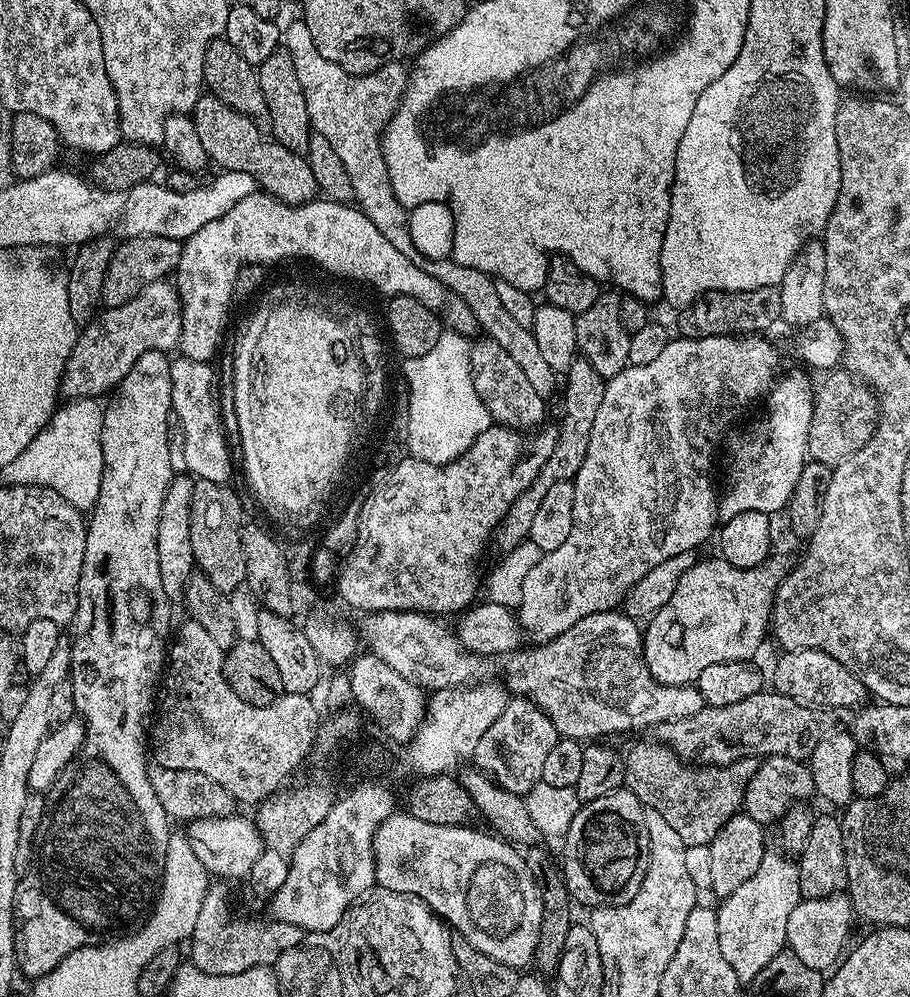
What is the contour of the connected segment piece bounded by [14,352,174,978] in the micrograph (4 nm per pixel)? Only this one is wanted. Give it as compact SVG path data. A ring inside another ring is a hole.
M147 352L146 354L142 354L142 358L138 358L138 362L134 362L134 366L130 366L130 374L126 374L126 378L122 378L122 382L116 385L114 395L111 397L113 400L110 402L107 401L104 410L104 421L102 422L102 462L104 463L104 469L102 470L102 486L98 490L96 504L90 510L90 515L86 520L86 527L88 529L88 533L86 534L86 554L82 558L82 574L80 575L80 581L78 582L78 606L76 607L76 618L70 625L70 631L72 631L72 636L70 635L70 643L72 646L72 671L70 673L70 679L72 681L72 689L74 690L76 710L79 719L84 722L84 744L78 751L76 751L76 757L62 769L62 771L58 774L58 778L48 788L46 793L46 803L44 806L44 816L40 819L40 827L37 828L34 837L34 863L31 867L29 867L27 874L19 877L16 881L16 910L14 913L14 923L16 925L16 950L20 959L18 968L23 975L25 972L26 975L32 976L31 978L42 977L50 970L54 970L54 966L58 962L62 962L62 958L66 958L66 954L70 954L74 950L85 948L91 944L103 944L107 941L115 940L125 935L125 933L129 930L135 930L141 927L144 921L152 915L156 898L160 894L160 885L164 882L166 850L168 849L168 842L170 839L170 833L168 833L170 817L166 814L166 810L162 810L162 802L158 802L158 794L154 794L154 786L150 786L150 778L148 777L148 769L150 767L150 748L146 743L146 728L144 732L144 723L148 720L148 711L150 711L151 708L153 711L154 705L158 700L158 689L161 687L162 677L166 671L166 653L170 647L170 629L173 627L172 610L170 608L172 606L170 605L166 590L162 590L162 574L158 574L158 514L162 510L162 498L166 498L166 490L170 486L170 482L172 481L174 475L170 466L170 446L167 442L167 415L172 412L172 383L170 382L171 365L172 360L170 359L169 353Z

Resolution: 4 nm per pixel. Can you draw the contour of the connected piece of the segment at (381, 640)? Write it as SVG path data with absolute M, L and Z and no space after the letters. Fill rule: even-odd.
M382 612L372 614L368 620L368 646L367 651L376 655L387 665L398 670L402 678L417 684L429 693L437 692L443 688L463 688L483 681L488 672L489 661L475 656L468 649L460 645L451 627L447 628L444 624L439 624L435 615L427 612Z

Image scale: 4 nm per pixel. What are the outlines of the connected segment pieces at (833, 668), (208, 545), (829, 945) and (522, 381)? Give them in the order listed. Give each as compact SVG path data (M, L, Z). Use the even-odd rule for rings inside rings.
M799 648L793 652L784 650L779 654L781 656L772 668L770 684L786 698L794 698L794 702L831 710L830 708L852 708L866 696L864 683L853 672L846 670L846 666L838 662L838 658L830 658L830 654L822 650Z
M196 480L194 486L194 498L190 502L190 546L194 546L194 558L196 559L196 568L199 575L210 578L210 582L214 582L214 586L218 590L223 592L232 593L235 588L241 587L246 580L246 556L242 554L242 538L240 533L243 532L246 523L246 517L244 517L244 508L240 505L240 496L232 489L232 486L228 484L219 484L218 482L206 482L205 480Z
M835 892L826 898L801 899L786 921L787 951L814 970L824 972L831 969L845 955L844 943L852 932L852 920L852 898L844 892Z
M487 338L480 339L471 345L468 352L468 366L474 382L474 390L478 398L482 398L493 421L497 425L517 430L535 430L541 427L545 423L545 397L539 396L534 391L534 385L528 381L518 362L514 362L514 358L510 358L510 354L506 354L506 350L498 346L498 342Z

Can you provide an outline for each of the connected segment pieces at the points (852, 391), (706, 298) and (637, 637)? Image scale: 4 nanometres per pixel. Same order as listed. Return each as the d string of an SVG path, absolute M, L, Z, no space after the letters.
M847 370L829 371L821 380L824 381L815 385L812 397L807 459L817 464L825 464L827 468L833 469L842 462L846 462L846 458L858 454L858 450L862 450L862 446L866 446L866 442L870 442L876 429L876 423L880 421L880 404L876 401L875 392Z
M762 286L758 290L741 292L707 292L699 296L690 306L679 309L676 324L680 327L681 337L697 340L711 336L739 336L764 334L775 320L782 317L782 298L779 287Z
M609 610L590 614L570 630L558 634L553 640L537 643L536 648L517 650L507 657L509 693L527 698L540 707L554 722L557 733L569 740L592 742L597 738L608 738L615 732L636 732L639 728L655 729L662 722L678 718L690 718L706 707L702 694L694 686L670 686L660 684L650 674L642 658L642 628L635 620L625 616L623 611Z

